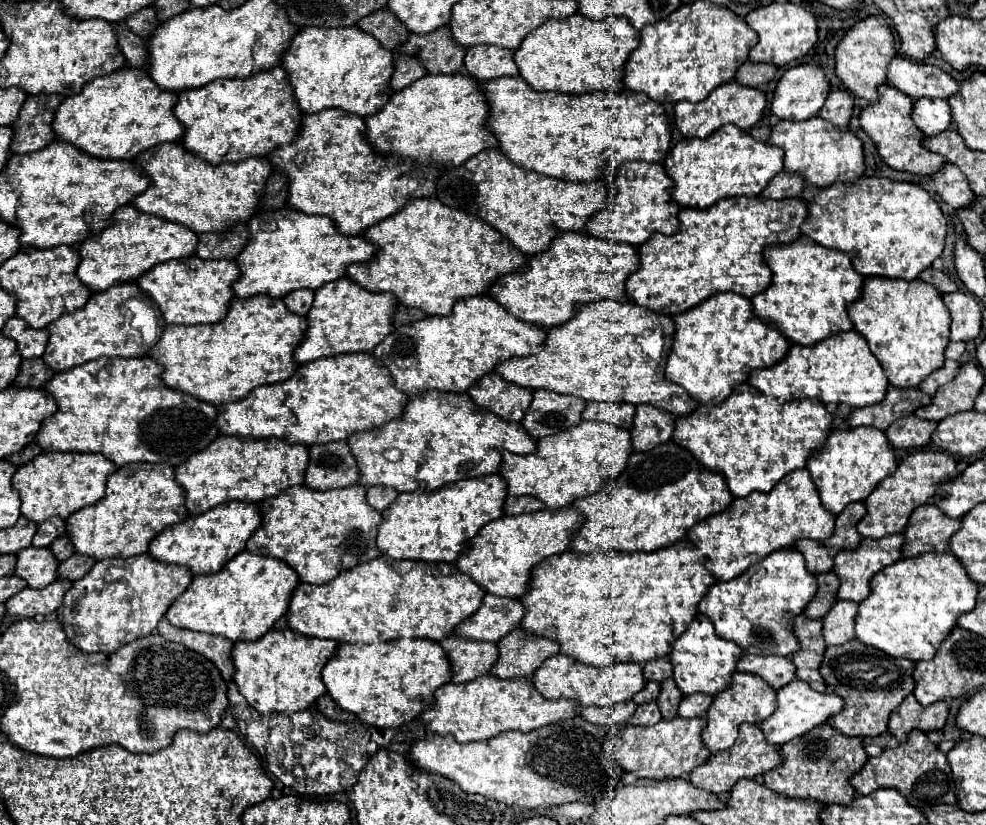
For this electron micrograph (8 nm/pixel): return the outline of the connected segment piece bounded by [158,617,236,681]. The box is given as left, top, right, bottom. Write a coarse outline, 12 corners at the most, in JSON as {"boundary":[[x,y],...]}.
{"boundary":[[166,617],[158,633],[212,659],[232,681],[232,641],[222,635],[174,627]]}

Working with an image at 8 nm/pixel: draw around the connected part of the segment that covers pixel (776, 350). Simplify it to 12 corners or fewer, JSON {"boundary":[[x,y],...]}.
{"boundary":[[718,293],[674,319],[666,377],[722,403],[790,341]]}

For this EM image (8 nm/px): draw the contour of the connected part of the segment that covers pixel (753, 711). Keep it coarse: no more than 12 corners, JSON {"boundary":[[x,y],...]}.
{"boundary":[[736,673],[714,695],[702,741],[710,753],[734,745],[742,723],[776,711],[762,677]]}

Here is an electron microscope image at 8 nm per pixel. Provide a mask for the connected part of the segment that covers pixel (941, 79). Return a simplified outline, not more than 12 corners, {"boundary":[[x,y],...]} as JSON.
{"boundary":[[896,57],[888,83],[912,99],[950,99],[960,91],[940,67]]}

